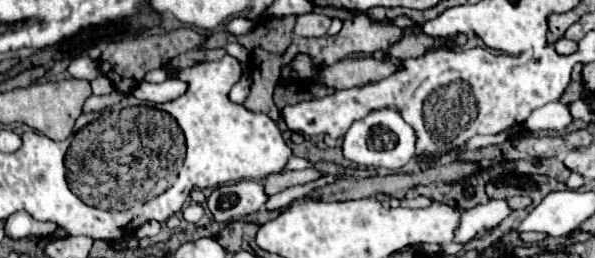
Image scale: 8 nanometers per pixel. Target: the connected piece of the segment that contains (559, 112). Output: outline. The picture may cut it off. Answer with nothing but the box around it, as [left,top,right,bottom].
[524,103,570,131]

